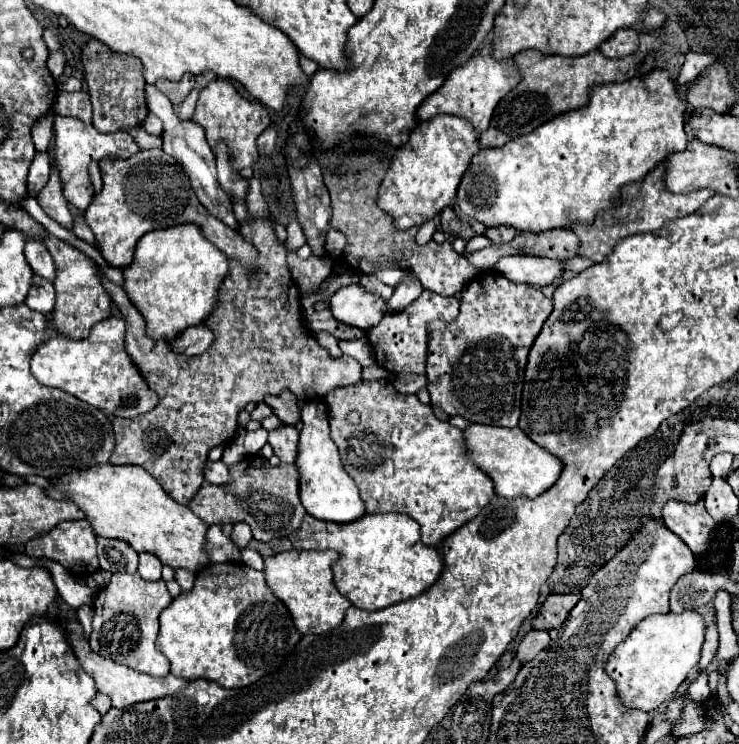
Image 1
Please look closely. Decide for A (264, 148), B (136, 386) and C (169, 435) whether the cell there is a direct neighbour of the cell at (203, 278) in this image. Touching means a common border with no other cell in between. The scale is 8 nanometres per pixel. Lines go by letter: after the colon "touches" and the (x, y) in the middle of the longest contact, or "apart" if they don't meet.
A: apart
B: apart
C: touches (141, 317)

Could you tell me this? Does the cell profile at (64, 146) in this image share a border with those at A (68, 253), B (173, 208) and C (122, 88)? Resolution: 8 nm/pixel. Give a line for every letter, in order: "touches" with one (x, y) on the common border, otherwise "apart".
A: apart
B: touches (114, 158)
C: touches (106, 132)

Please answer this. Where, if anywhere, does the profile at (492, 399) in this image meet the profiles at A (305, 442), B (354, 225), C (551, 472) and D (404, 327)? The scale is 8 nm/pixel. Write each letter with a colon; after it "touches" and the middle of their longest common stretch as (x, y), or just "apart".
A: apart
B: touches (466, 283)
C: touches (492, 424)
D: touches (427, 331)

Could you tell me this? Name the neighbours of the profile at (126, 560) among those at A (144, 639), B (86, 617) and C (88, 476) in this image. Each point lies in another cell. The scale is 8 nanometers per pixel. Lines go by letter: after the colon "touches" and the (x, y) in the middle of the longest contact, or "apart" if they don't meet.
A: touches (124, 572)
B: apart
C: touches (119, 539)

